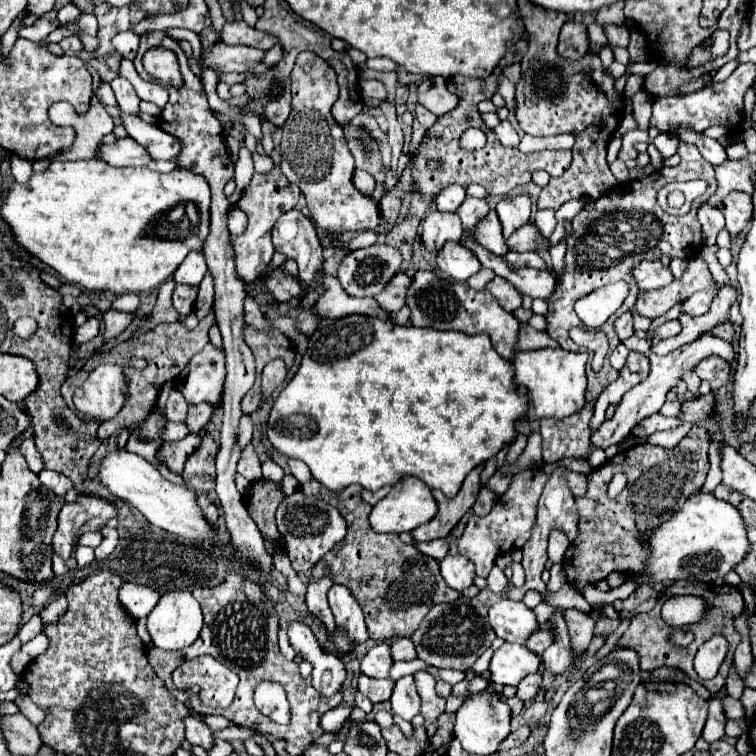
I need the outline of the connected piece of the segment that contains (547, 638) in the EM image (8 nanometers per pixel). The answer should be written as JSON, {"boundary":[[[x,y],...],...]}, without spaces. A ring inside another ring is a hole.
{"boundary":[[[539,630],[537,634],[533,634],[533,638],[529,638],[529,642],[525,642],[527,650],[533,650],[533,654],[541,656],[543,650],[553,642],[553,632],[551,630]]]}

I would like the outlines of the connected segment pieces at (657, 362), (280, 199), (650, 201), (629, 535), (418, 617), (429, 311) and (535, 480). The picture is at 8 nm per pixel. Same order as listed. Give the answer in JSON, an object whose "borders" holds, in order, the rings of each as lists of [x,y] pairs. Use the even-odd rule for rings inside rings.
{"borders":[[[[705,332],[703,336],[699,336],[695,342],[685,344],[685,346],[681,346],[681,348],[677,348],[677,350],[665,354],[665,356],[657,356],[657,354],[654,354],[650,349],[650,344],[645,339],[640,339],[635,335],[626,339],[623,343],[630,352],[638,351],[649,358],[649,362],[651,362],[651,372],[649,372],[649,376],[645,378],[645,382],[637,384],[635,388],[631,388],[631,390],[623,396],[623,400],[621,400],[615,416],[609,418],[609,420],[605,420],[605,422],[591,434],[593,446],[603,448],[603,450],[605,450],[607,446],[613,446],[613,444],[623,442],[633,426],[637,426],[637,424],[639,424],[643,418],[647,418],[649,414],[659,412],[661,406],[663,406],[665,394],[679,382],[679,376],[681,376],[683,372],[691,372],[691,370],[697,366],[697,362],[701,362],[703,358],[713,355],[723,358],[728,363],[731,363],[735,358],[735,352],[731,342],[725,342],[725,340],[721,340],[721,338],[717,338],[717,336],[713,336],[713,334],[709,334],[709,332]]],[[[273,168],[273,172],[269,174],[253,174],[251,178],[251,186],[247,186],[243,190],[243,200],[241,200],[241,206],[245,208],[245,214],[247,214],[247,228],[241,236],[229,236],[231,240],[231,248],[235,252],[235,272],[237,276],[243,280],[243,282],[253,282],[261,276],[261,272],[267,268],[267,264],[271,262],[271,256],[275,252],[273,244],[271,244],[271,228],[275,224],[275,220],[295,208],[297,200],[299,200],[299,194],[301,190],[297,186],[293,186],[283,174],[279,168]]],[[[681,142],[679,156],[681,156],[679,166],[661,168],[661,170],[653,172],[651,176],[645,176],[643,180],[623,182],[617,188],[613,188],[609,194],[605,194],[605,196],[597,198],[595,202],[591,202],[589,206],[585,206],[585,210],[573,218],[573,228],[565,238],[567,252],[565,252],[563,274],[555,282],[555,292],[547,300],[549,312],[545,314],[547,334],[553,340],[557,340],[561,348],[577,348],[577,344],[573,340],[569,340],[569,334],[567,334],[571,326],[583,326],[583,322],[577,318],[577,314],[573,310],[573,304],[579,298],[591,294],[595,288],[601,288],[609,282],[623,280],[629,284],[631,292],[624,300],[623,306],[607,320],[605,326],[601,326],[601,330],[609,338],[609,352],[613,352],[619,344],[613,322],[623,312],[633,308],[635,296],[639,292],[637,282],[633,282],[633,276],[629,274],[629,270],[633,270],[633,266],[637,266],[637,262],[659,260],[663,252],[671,254],[671,258],[691,258],[691,256],[699,254],[701,224],[697,222],[697,208],[703,198],[699,198],[699,202],[695,200],[695,204],[691,206],[691,210],[685,216],[669,216],[669,214],[661,214],[661,206],[657,204],[657,192],[669,182],[707,180],[709,190],[703,196],[711,196],[717,190],[717,182],[715,182],[713,166],[699,154],[699,150],[695,146]]],[[[693,426],[675,448],[665,450],[653,444],[633,446],[629,450],[621,450],[589,474],[587,492],[581,498],[575,498],[579,508],[577,538],[569,544],[563,558],[567,582],[577,592],[583,592],[585,586],[607,578],[613,570],[629,574],[643,566],[647,550],[639,546],[637,536],[651,532],[657,522],[665,522],[675,510],[679,510],[689,494],[697,490],[693,480],[701,480],[701,484],[705,482],[709,470],[709,438],[711,436],[705,426]],[[613,472],[627,474],[627,486],[617,498],[609,498],[607,494]]],[[[311,480],[311,482],[303,484],[301,490],[307,496],[317,496],[319,494],[321,500],[333,504],[341,512],[341,516],[347,520],[347,536],[343,538],[343,542],[333,546],[333,550],[329,550],[329,554],[325,554],[325,558],[321,558],[321,562],[317,562],[317,566],[313,568],[313,574],[311,574],[311,582],[321,578],[321,576],[331,576],[335,584],[343,584],[343,586],[351,588],[353,596],[363,606],[369,638],[373,638],[373,640],[393,640],[393,638],[399,638],[399,636],[409,638],[409,634],[413,634],[419,628],[421,620],[425,618],[425,614],[429,612],[429,608],[433,604],[451,602],[451,600],[459,598],[459,592],[455,592],[455,590],[451,590],[449,586],[443,584],[437,560],[433,560],[429,556],[423,556],[415,546],[401,542],[401,538],[397,534],[377,534],[369,526],[367,516],[371,512],[371,506],[361,500],[361,492],[363,492],[361,486],[347,486],[347,490],[331,492],[327,488],[323,488],[317,480]]],[[[415,270],[407,290],[405,306],[409,306],[411,310],[409,322],[413,326],[427,326],[435,330],[457,330],[465,334],[485,332],[489,334],[493,348],[505,360],[513,360],[519,320],[511,312],[505,312],[487,290],[471,290],[461,282],[453,282],[441,276],[439,270]]],[[[529,468],[519,474],[515,474],[509,490],[497,498],[495,506],[487,516],[471,516],[465,532],[459,540],[459,552],[469,558],[475,564],[475,572],[481,578],[487,578],[491,572],[491,566],[495,564],[495,558],[499,554],[509,552],[511,548],[523,548],[523,544],[529,540],[529,530],[535,524],[537,516],[537,502],[539,494],[543,492],[545,482],[549,480],[549,474],[545,474],[539,468]]]]}

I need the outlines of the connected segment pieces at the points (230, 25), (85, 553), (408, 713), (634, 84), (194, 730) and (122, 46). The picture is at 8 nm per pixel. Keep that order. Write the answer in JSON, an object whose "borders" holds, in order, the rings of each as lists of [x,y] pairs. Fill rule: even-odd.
{"borders":[[[[243,20],[227,22],[221,30],[221,40],[225,44],[245,44],[259,50],[269,50],[277,42],[273,36],[267,36],[255,28],[249,28]]],[[[79,546],[79,548],[77,548],[77,554],[75,554],[75,558],[77,558],[77,564],[79,564],[79,568],[85,568],[85,566],[89,566],[89,564],[95,560],[95,556],[93,556],[93,548]]],[[[403,676],[395,682],[395,688],[393,688],[393,694],[391,694],[389,702],[393,706],[393,712],[399,714],[403,720],[411,720],[413,716],[419,714],[421,698],[415,690],[413,676]]],[[[640,75],[630,76],[625,84],[623,95],[626,98],[632,98],[643,87],[644,78]]],[[[193,712],[189,716],[185,716],[185,738],[191,742],[191,744],[199,744],[203,746],[205,750],[211,748],[213,744],[213,736],[211,736],[211,730],[193,716]]],[[[131,30],[120,32],[112,40],[115,50],[125,59],[134,59],[139,47],[139,36]]]]}

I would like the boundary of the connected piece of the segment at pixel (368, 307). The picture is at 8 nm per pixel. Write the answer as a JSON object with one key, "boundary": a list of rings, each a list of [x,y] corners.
{"boundary":[[[325,274],[323,286],[327,288],[327,292],[315,302],[315,314],[319,318],[343,318],[349,314],[371,314],[371,316],[389,320],[389,314],[383,308],[379,308],[379,304],[373,298],[353,298],[345,294],[337,278]]]}

